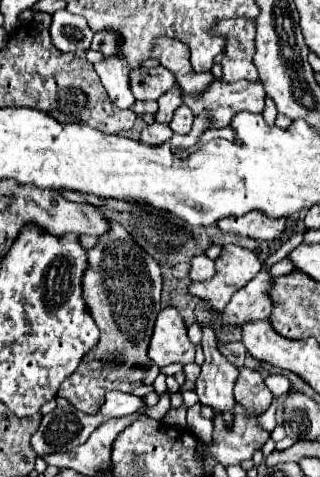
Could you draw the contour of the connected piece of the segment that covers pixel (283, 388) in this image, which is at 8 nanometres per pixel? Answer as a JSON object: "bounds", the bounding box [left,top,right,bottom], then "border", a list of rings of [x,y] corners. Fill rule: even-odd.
{"bounds":[264,374,290,396],"border":[[[272,374],[272,376],[266,376],[264,384],[268,386],[268,390],[274,394],[274,396],[282,396],[290,390],[290,382],[286,376],[278,376],[278,374]]]}

